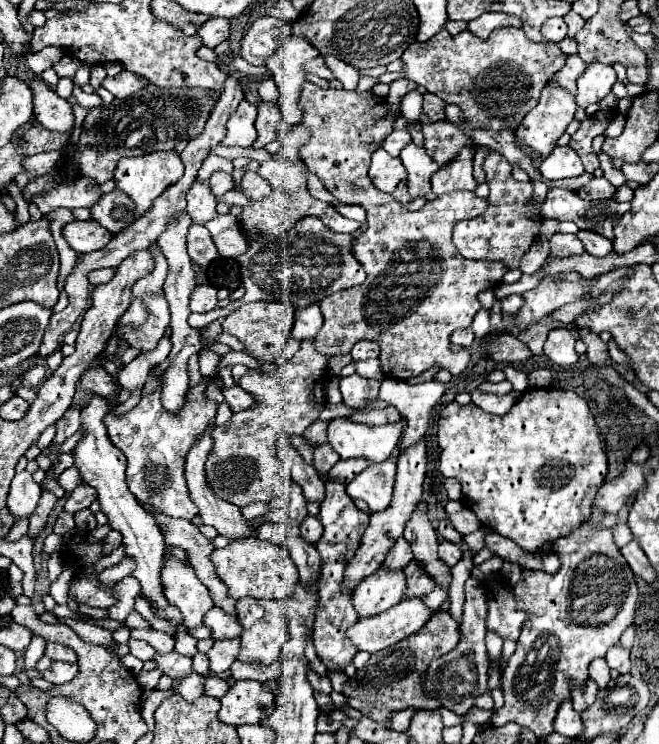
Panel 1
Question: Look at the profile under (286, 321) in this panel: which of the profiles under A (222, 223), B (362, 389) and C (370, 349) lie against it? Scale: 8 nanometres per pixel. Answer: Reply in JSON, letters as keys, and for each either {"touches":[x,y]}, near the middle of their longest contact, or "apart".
{"A":"apart","B":"apart","C":"apart"}

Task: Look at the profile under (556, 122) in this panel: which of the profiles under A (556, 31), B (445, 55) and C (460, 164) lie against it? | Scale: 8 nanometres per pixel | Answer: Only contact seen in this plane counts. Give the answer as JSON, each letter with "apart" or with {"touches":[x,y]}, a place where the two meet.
{"A":"apart","B":{"touches":[533,107]},"C":"apart"}

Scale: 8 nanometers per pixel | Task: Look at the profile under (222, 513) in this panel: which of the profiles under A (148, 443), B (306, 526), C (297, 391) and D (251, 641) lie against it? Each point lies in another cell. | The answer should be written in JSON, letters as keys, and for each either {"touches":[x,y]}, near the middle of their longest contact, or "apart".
{"A":{"touches":[184,469]},"B":"apart","C":{"touches":[205,474]},"D":"apart"}

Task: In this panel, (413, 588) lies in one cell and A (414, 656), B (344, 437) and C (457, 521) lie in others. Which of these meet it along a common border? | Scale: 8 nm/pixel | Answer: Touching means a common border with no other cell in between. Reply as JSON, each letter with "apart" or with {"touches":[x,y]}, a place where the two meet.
{"A":"apart","B":"apart","C":"apart"}

